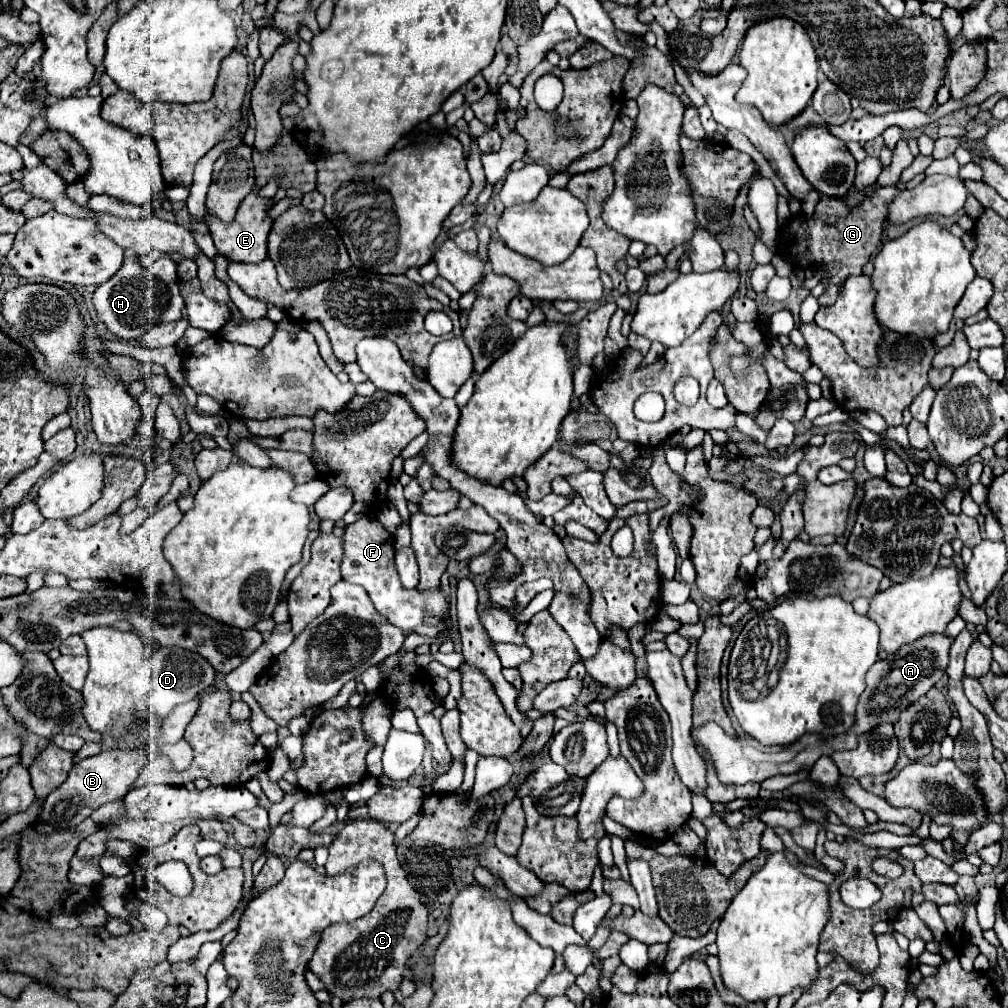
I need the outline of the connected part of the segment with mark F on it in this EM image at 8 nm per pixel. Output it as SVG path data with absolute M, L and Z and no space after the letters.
M362 517L360 521L346 527L344 533L344 559L342 559L342 579L352 581L356 585L362 585L374 607L398 629L402 629L406 635L412 633L418 625L424 625L424 619L432 615L434 619L442 621L448 611L448 599L442 587L436 589L404 589L400 585L400 577L396 573L394 563L394 537L388 535L388 531L376 521L376 517Z

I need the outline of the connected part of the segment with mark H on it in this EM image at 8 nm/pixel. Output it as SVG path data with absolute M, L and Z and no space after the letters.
M136 255L126 257L120 271L96 287L92 303L100 321L120 339L140 339L144 335L144 323L180 321L184 311L184 297L180 293L180 277L176 263L170 257L158 259L152 267L142 267Z

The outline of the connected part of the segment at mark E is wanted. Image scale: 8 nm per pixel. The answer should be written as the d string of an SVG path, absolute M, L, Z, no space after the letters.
M250 193L240 203L234 221L228 225L224 225L214 213L206 213L206 225L210 229L210 235L214 239L218 253L230 261L242 261L242 263L260 263L262 259L266 259L266 241L274 225L274 221L268 217L268 211L272 205L274 205L274 199L266 199L266 197L260 197L258 193Z

